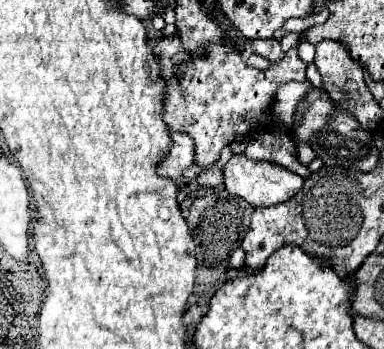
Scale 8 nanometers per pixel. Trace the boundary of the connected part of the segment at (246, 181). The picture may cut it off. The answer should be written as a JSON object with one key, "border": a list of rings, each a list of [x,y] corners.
{"border":[[[234,155],[224,167],[224,185],[232,195],[238,195],[246,199],[250,205],[260,207],[260,205],[276,205],[286,201],[288,197],[294,197],[302,189],[304,177],[276,163],[254,161],[254,159],[248,159],[246,155]]]}

